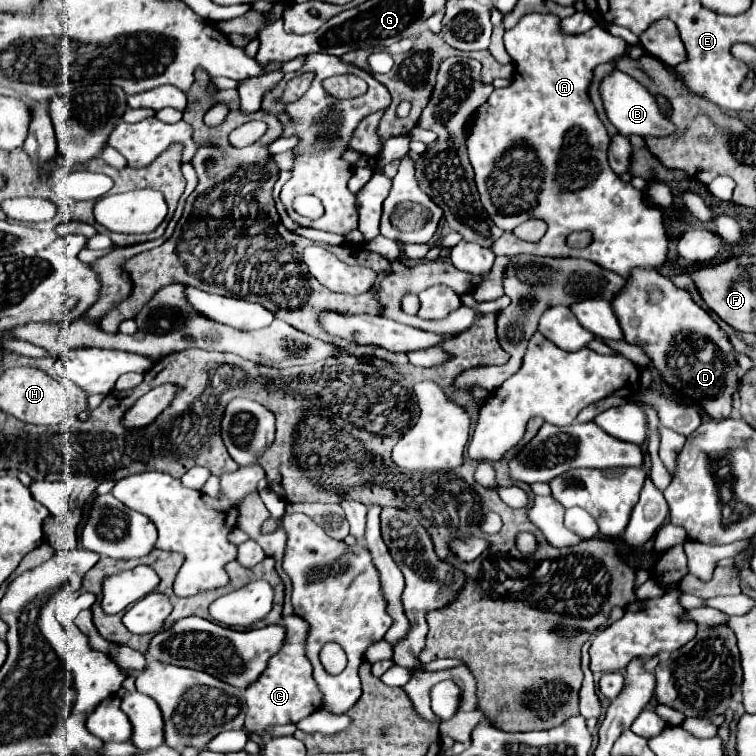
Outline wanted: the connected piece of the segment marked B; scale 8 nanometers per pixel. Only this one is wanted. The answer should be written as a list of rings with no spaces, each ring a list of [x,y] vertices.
[[[615,71],[601,83],[601,97],[603,105],[607,109],[609,121],[617,127],[617,131],[625,137],[629,135],[641,135],[641,137],[669,137],[677,131],[677,127],[671,123],[669,115],[661,109],[655,95],[649,93],[647,87],[637,83],[633,77],[629,77],[623,71]]]

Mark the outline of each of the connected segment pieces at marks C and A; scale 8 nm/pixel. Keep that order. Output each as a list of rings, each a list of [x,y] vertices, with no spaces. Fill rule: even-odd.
[[[296,615],[285,616],[283,619],[287,627],[287,639],[281,651],[269,661],[269,667],[263,671],[263,675],[247,687],[247,717],[245,717],[245,729],[249,733],[257,733],[259,737],[267,735],[269,727],[275,725],[287,725],[287,723],[299,723],[307,715],[321,709],[321,697],[315,679],[313,679],[313,667],[305,655],[305,639],[307,639],[307,621],[299,619]]]
[[[529,13],[525,15],[513,29],[505,31],[505,49],[507,53],[511,55],[513,63],[515,63],[515,75],[513,75],[513,83],[507,87],[507,89],[495,89],[491,93],[491,97],[477,109],[477,117],[471,125],[471,133],[467,131],[467,151],[469,151],[469,161],[475,169],[475,183],[477,183],[477,189],[479,189],[479,195],[481,195],[481,203],[483,207],[489,211],[491,219],[495,221],[497,227],[503,227],[505,235],[499,237],[495,243],[493,243],[493,253],[495,255],[519,255],[519,253],[529,253],[529,255],[539,255],[539,257],[581,257],[581,259],[589,259],[593,263],[597,263],[599,267],[607,269],[607,271],[615,271],[617,275],[629,279],[631,277],[631,269],[635,267],[661,267],[665,261],[667,261],[667,251],[669,251],[669,237],[667,237],[667,229],[665,229],[665,223],[663,223],[663,211],[661,207],[649,203],[645,199],[645,193],[635,189],[631,183],[625,183],[621,181],[619,175],[615,175],[607,163],[607,147],[611,143],[611,137],[605,129],[605,125],[601,123],[597,111],[595,111],[595,105],[591,103],[591,97],[589,97],[589,85],[593,81],[593,69],[601,63],[613,63],[617,61],[621,55],[627,53],[627,43],[619,37],[613,37],[607,29],[603,27],[593,27],[591,31],[587,33],[581,33],[581,35],[565,35],[559,31],[559,17],[555,15],[543,15],[543,13]],[[527,219],[543,219],[547,223],[547,233],[537,241],[537,243],[527,243],[527,241],[521,241],[517,239],[511,229],[517,227],[517,223],[523,223]],[[589,229],[593,233],[593,243],[585,249],[571,249],[567,247],[567,235],[573,233],[573,231],[585,231]]]

